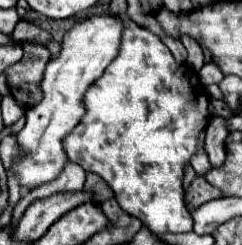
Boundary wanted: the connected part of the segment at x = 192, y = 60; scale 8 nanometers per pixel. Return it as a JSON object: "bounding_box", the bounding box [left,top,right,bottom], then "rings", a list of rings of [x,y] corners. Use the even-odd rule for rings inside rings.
{"bounding_box":[182,36,204,72],"rings":[[[182,36],[182,44],[184,44],[186,50],[188,50],[186,64],[188,64],[194,72],[198,72],[198,70],[204,66],[204,56],[202,56],[200,44],[198,44],[194,38],[190,38],[190,36]]]}

